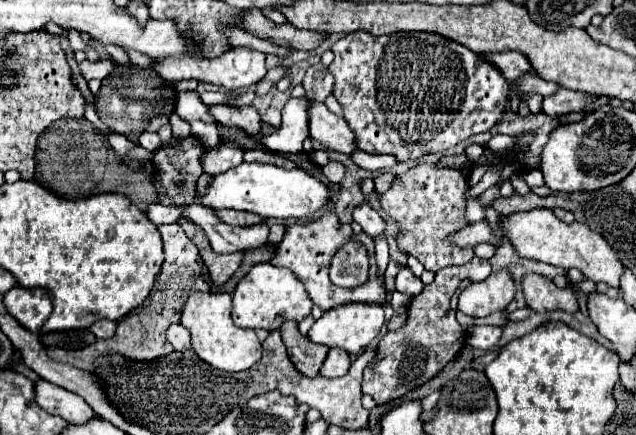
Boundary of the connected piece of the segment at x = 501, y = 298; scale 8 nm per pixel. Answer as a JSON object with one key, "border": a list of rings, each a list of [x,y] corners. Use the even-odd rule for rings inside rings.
{"border":[[[510,270],[492,272],[484,282],[474,282],[462,290],[458,308],[468,316],[488,316],[498,310],[506,310],[516,294],[514,276]]]}

